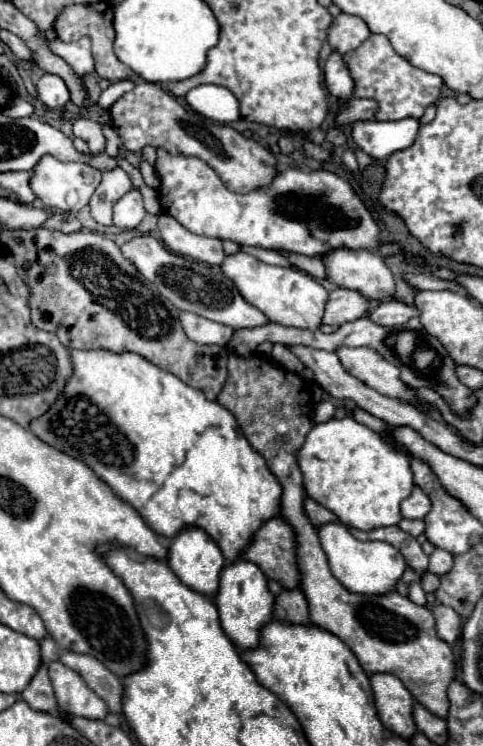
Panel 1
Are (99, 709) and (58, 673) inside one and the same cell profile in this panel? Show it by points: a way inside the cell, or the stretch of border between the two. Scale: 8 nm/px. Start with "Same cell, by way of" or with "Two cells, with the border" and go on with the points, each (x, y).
Same cell, by way of (82, 712), (76, 683)

